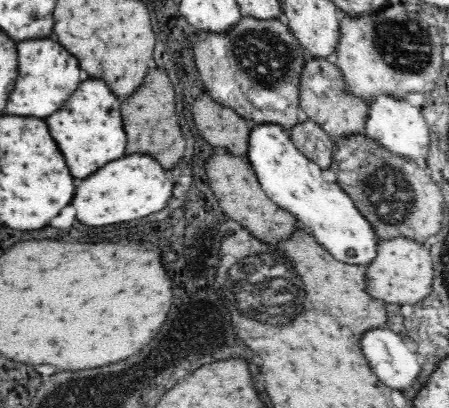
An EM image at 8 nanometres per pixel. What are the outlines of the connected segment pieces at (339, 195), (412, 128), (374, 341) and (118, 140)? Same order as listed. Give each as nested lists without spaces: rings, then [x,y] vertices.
[[[265,124],[254,127],[250,132],[248,160],[264,192],[281,209],[297,218],[300,226],[307,229],[336,260],[348,265],[370,267],[378,256],[380,242],[372,223],[358,210],[338,182],[324,180],[322,169],[295,147],[284,130],[277,124]]]
[[[378,96],[370,103],[366,120],[365,134],[375,140],[392,154],[413,160],[420,167],[425,168],[426,154],[430,152],[430,130],[423,112],[414,108],[405,100],[396,100],[389,96]]]
[[[389,329],[368,332],[362,348],[374,374],[392,390],[408,392],[423,373],[423,360],[418,352],[412,352],[398,333]]]
[[[90,78],[82,82],[76,94],[72,94],[60,110],[48,116],[46,122],[62,154],[68,160],[72,176],[76,178],[90,176],[100,166],[124,156],[126,152],[126,132],[120,118],[120,100],[104,80]]]

